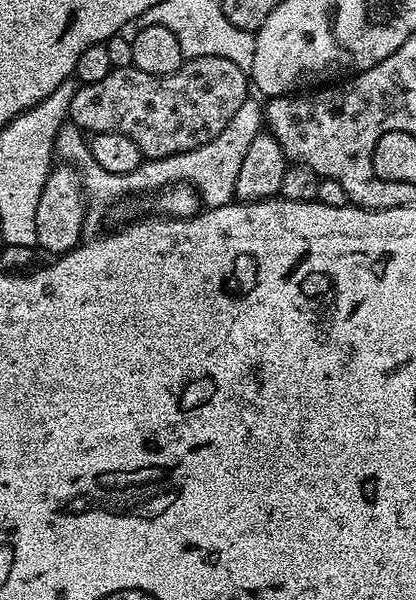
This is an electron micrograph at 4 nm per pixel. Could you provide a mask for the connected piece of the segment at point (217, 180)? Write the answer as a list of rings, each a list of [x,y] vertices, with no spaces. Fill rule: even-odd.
[[[249,98],[238,106],[238,114],[230,118],[226,130],[210,142],[206,142],[197,148],[187,148],[185,152],[172,152],[166,158],[157,160],[145,159],[134,170],[130,170],[124,176],[122,174],[110,174],[94,162],[94,154],[86,139],[86,133],[78,125],[65,122],[56,135],[56,149],[54,156],[57,161],[63,162],[67,167],[75,168],[80,173],[80,182],[84,185],[84,195],[96,208],[108,208],[119,196],[128,196],[131,192],[148,192],[159,190],[168,184],[189,184],[200,195],[200,203],[204,208],[217,208],[233,203],[235,186],[238,173],[241,171],[241,163],[245,159],[246,150],[256,135],[262,132],[265,123],[264,110],[261,101]]]

